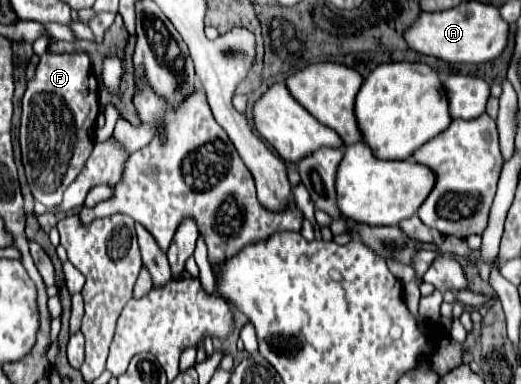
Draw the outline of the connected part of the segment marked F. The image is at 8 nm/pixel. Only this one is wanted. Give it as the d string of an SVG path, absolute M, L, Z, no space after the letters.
M45 51L39 61L37 75L27 83L23 95L23 115L21 115L21 153L27 173L27 181L35 201L43 203L49 211L59 207L65 189L83 171L93 145L95 145L95 119L99 115L99 81L93 75L91 59L85 51L53 55Z

